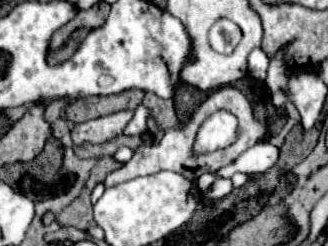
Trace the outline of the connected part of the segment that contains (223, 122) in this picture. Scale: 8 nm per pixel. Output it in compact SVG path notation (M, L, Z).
M217 111L201 125L195 141L195 151L205 153L223 149L231 145L231 141L235 141L235 135L237 135L237 119L227 111Z

